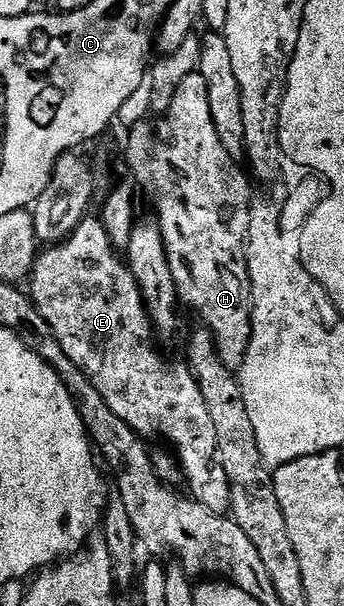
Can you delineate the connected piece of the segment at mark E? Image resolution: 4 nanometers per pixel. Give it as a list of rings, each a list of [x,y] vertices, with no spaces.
[[[87,215],[81,220],[79,227],[75,227],[75,231],[69,238],[38,252],[37,260],[33,262],[32,281],[31,296],[33,306],[39,311],[39,315],[43,315],[43,319],[47,319],[47,327],[51,327],[55,339],[59,339],[59,347],[63,347],[63,355],[67,355],[67,359],[71,359],[71,363],[75,363],[75,367],[79,367],[79,371],[83,371],[83,375],[87,375],[87,379],[91,379],[95,391],[99,391],[99,395],[103,395],[103,403],[107,403],[107,407],[111,407],[111,411],[115,411],[115,415],[119,415],[119,419],[123,419],[123,423],[127,423],[127,427],[134,429],[140,437],[146,439],[162,437],[163,440],[170,441],[173,444],[171,446],[172,452],[177,458],[178,465],[181,466],[184,484],[186,486],[189,484],[188,496],[192,500],[203,503],[203,507],[207,507],[207,511],[215,511],[222,515],[228,514],[231,510],[231,483],[227,483],[227,471],[223,471],[221,462],[217,459],[219,439],[215,435],[215,423],[211,419],[211,411],[207,411],[207,399],[203,399],[203,391],[199,387],[197,378],[193,376],[193,370],[189,368],[184,360],[177,361],[174,365],[164,365],[161,362],[161,357],[157,354],[159,341],[155,336],[152,319],[149,317],[148,307],[145,306],[139,283],[136,282],[135,275],[132,274],[123,260],[122,254],[113,248],[111,239],[105,230],[105,224],[101,222],[100,216]]]

